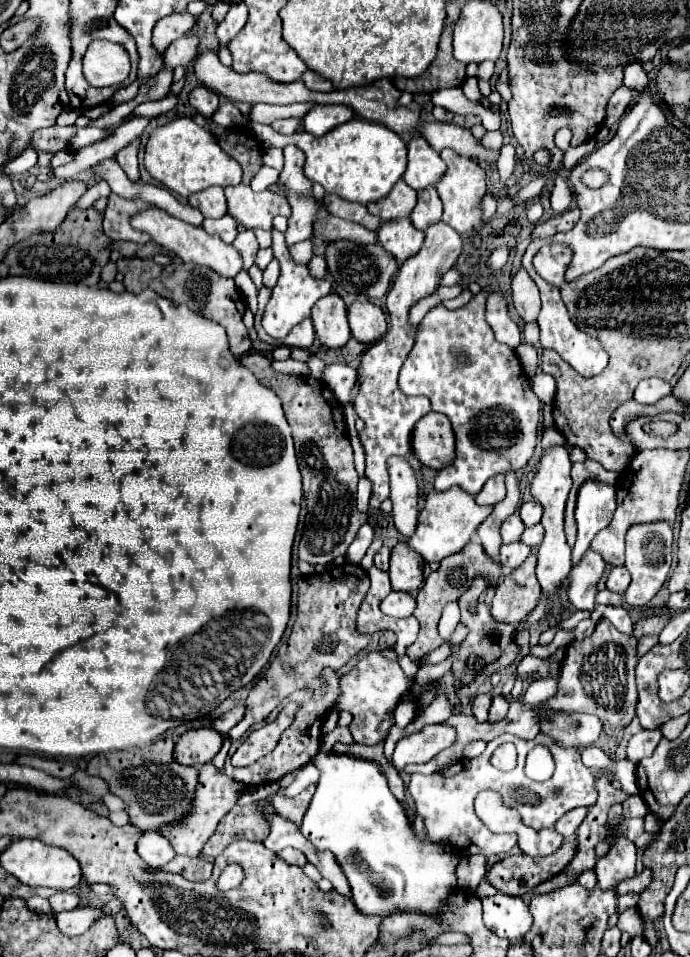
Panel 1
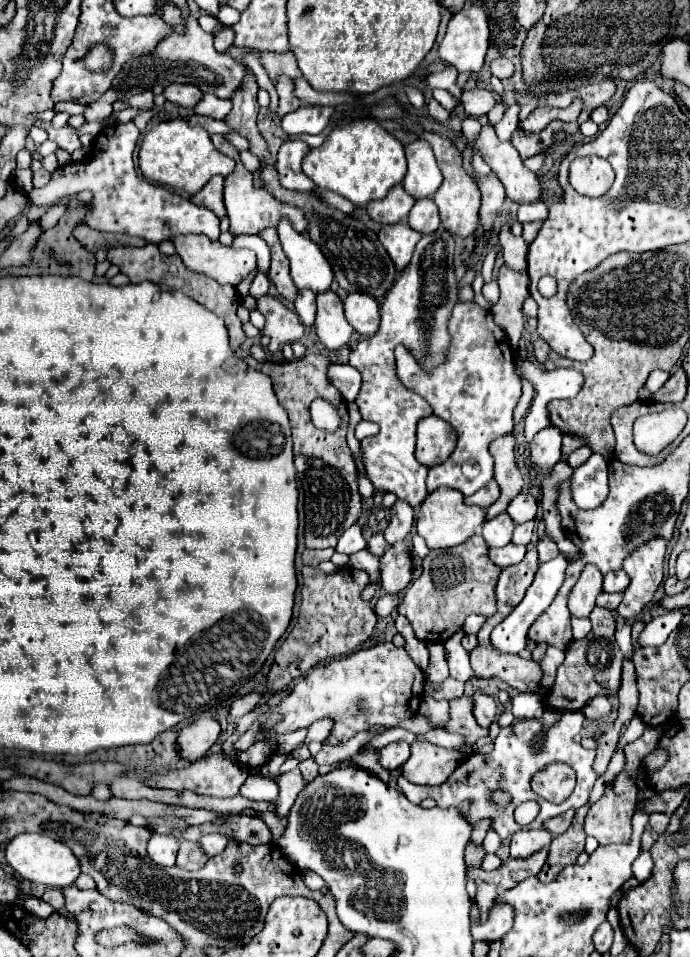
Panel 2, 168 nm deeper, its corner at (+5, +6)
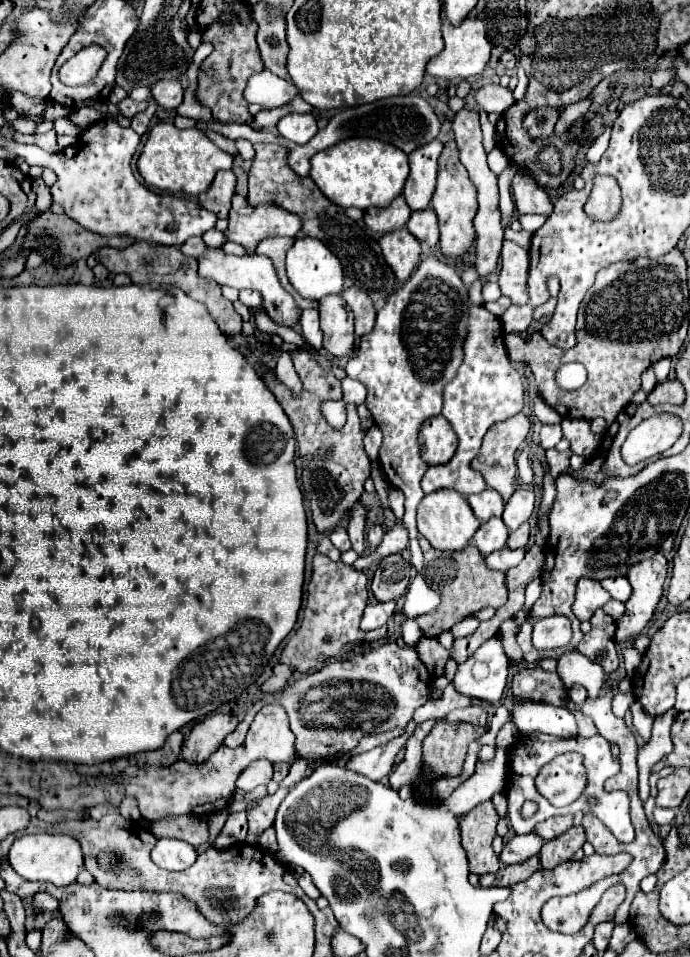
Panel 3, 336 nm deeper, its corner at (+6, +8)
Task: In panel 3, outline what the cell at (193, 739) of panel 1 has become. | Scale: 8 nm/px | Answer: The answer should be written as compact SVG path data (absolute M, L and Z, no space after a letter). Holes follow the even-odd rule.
M213 712L203 722L195 724L191 734L185 738L181 758L189 764L205 762L225 740L227 734L231 734L239 724L239 718Z

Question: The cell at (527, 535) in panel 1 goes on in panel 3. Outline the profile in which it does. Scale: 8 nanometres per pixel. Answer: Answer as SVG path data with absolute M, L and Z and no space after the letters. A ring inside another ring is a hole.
M525 522L525 524L521 524L515 532L511 532L509 534L509 538L507 538L507 548L525 548L525 544L527 544L527 540L529 540L529 524Z

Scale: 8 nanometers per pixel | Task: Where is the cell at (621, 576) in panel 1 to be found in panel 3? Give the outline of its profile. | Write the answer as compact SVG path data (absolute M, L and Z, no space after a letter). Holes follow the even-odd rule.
M619 576L619 578L607 578L605 582L601 582L601 586L611 594L611 598L615 598L619 602L627 602L631 598L631 584L623 576Z

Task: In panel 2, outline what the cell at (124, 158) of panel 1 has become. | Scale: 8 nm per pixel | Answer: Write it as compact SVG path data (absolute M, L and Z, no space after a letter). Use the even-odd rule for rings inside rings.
M134 122L102 128L94 138L90 156L84 162L70 162L54 170L52 180L46 184L46 188L30 192L30 202L52 206L62 200L62 190L90 190L94 194L94 200L86 224L98 232L140 236L152 244L160 244L178 234L204 234L210 240L218 240L220 220L212 210L194 206L188 198L172 194L170 190L154 186L146 182L146 178L138 176L132 162L138 136L140 130Z

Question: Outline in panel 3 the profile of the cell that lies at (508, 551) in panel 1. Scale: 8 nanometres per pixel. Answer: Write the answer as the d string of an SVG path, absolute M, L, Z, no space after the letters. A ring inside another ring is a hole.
M501 548L497 552L493 552L489 558L485 558L485 564L489 570L499 570L499 572L507 572L509 568L517 566L525 556L525 548L517 548L517 550L509 550L509 548Z

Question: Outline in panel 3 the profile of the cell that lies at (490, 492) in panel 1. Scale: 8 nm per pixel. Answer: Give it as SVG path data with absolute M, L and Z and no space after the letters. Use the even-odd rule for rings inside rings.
M485 488L479 494L471 494L467 498L467 502L469 502L475 516L481 522L487 522L489 518L499 518L503 514L503 510L505 510L505 502L503 502L501 494L497 490L493 490L493 488Z

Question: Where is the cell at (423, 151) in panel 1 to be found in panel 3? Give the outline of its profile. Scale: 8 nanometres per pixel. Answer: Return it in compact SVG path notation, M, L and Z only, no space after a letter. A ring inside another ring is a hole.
M433 140L417 148L413 154L409 154L411 174L409 174L409 182L405 182L403 198L407 200L411 210L429 208L429 202L435 190L437 160L441 152L443 152L443 144L439 140Z

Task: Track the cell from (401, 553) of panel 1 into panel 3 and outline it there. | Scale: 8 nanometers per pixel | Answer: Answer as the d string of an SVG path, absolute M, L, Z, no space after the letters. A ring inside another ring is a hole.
M393 554L391 558L385 558L373 574L371 590L379 602L399 600L409 586L411 578L411 564L401 556Z

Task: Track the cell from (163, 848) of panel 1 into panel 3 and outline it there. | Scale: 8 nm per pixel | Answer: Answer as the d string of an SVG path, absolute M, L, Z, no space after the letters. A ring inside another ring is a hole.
M163 838L157 840L153 852L151 852L153 862L159 868L165 870L187 870L189 866L195 864L197 852L191 844L183 840L173 840L173 838Z

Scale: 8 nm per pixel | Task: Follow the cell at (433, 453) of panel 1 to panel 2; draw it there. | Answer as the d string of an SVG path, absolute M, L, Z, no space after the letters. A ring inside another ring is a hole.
M426 416L418 422L416 460L426 468L442 464L456 448L456 432L438 416Z

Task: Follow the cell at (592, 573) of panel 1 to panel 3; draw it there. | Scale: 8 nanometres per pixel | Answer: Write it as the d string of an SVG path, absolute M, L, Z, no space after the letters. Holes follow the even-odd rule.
M581 578L581 582L577 584L577 598L573 604L573 612L581 622L585 622L585 620L591 620L593 612L597 608L605 606L609 600L611 598L609 598L607 590L597 580Z

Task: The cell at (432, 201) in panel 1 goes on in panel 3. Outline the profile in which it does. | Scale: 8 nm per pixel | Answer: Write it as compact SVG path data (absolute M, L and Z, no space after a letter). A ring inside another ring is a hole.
M421 210L421 212L413 212L409 222L407 222L407 230L425 246L433 248L439 242L439 230L437 230L437 216L433 214L433 210Z

